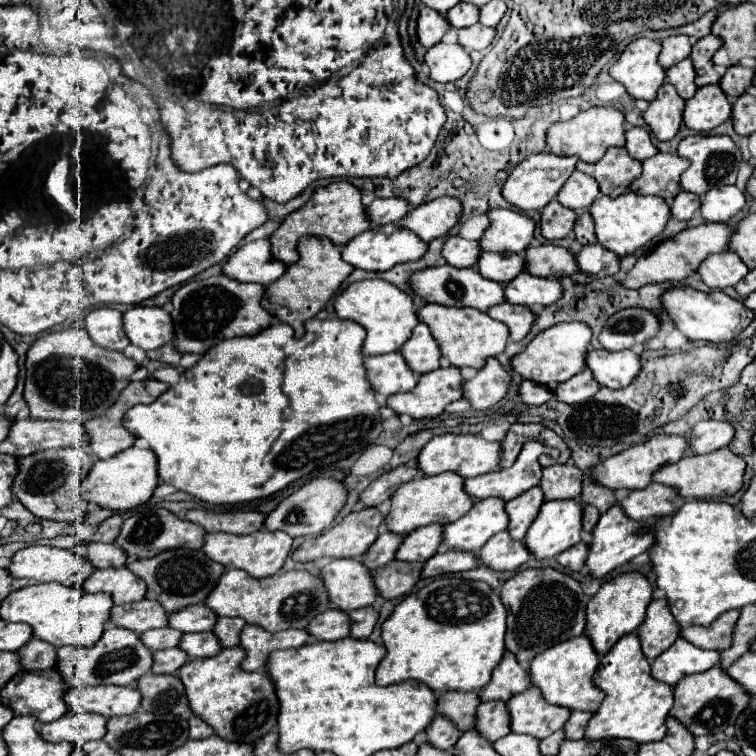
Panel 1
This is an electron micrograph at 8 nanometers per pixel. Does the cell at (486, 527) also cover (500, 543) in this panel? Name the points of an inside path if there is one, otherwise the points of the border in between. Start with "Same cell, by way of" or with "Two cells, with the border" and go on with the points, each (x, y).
Two cells, with the border (475, 554), (495, 534), (506, 531)

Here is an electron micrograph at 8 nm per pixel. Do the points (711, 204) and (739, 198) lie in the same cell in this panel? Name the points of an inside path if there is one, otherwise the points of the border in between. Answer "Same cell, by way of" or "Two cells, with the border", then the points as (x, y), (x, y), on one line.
Same cell, by way of (723, 208)

